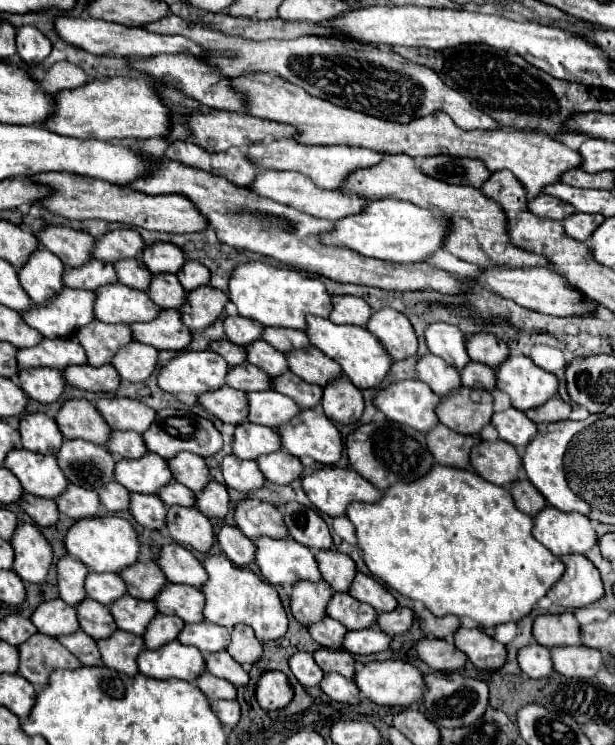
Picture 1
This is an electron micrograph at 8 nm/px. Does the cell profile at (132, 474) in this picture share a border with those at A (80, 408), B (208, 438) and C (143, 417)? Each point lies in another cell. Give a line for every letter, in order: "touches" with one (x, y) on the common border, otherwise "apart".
A: apart
B: touches (157, 454)
C: apart

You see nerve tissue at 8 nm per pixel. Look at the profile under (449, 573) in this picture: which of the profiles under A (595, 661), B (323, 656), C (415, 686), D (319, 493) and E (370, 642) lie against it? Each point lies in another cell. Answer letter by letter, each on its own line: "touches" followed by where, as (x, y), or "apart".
A: apart
B: apart
C: apart
D: touches (362, 502)
E: apart

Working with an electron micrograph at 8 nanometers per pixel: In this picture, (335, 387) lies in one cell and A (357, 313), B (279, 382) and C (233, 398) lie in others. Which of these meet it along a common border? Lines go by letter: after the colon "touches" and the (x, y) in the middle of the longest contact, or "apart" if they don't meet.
A: apart
B: touches (322, 396)
C: apart

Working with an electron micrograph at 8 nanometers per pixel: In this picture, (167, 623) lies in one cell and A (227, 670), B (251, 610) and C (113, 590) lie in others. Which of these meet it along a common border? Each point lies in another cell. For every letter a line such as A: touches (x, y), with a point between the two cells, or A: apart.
A: apart
B: apart
C: apart

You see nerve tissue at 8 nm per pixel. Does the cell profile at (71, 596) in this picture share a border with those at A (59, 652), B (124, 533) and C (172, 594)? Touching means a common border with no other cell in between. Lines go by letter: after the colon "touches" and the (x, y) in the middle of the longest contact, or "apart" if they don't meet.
A: apart
B: touches (79, 561)
C: apart

